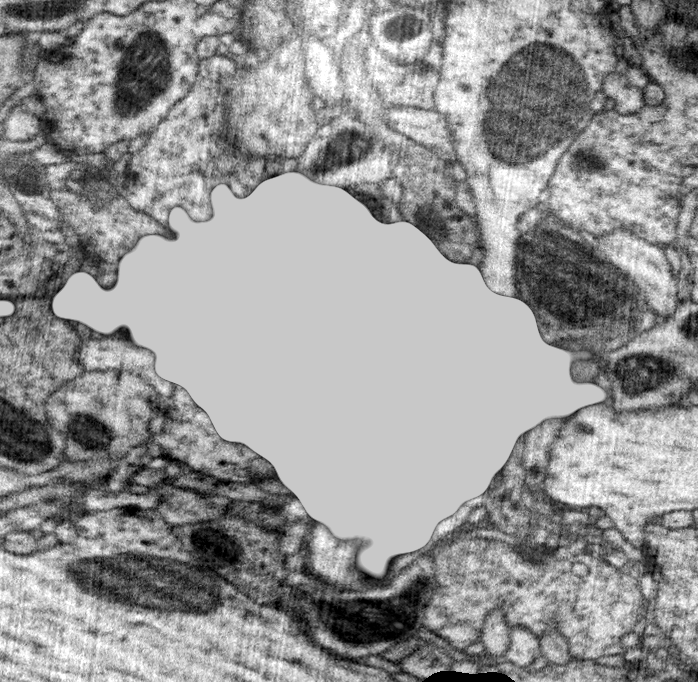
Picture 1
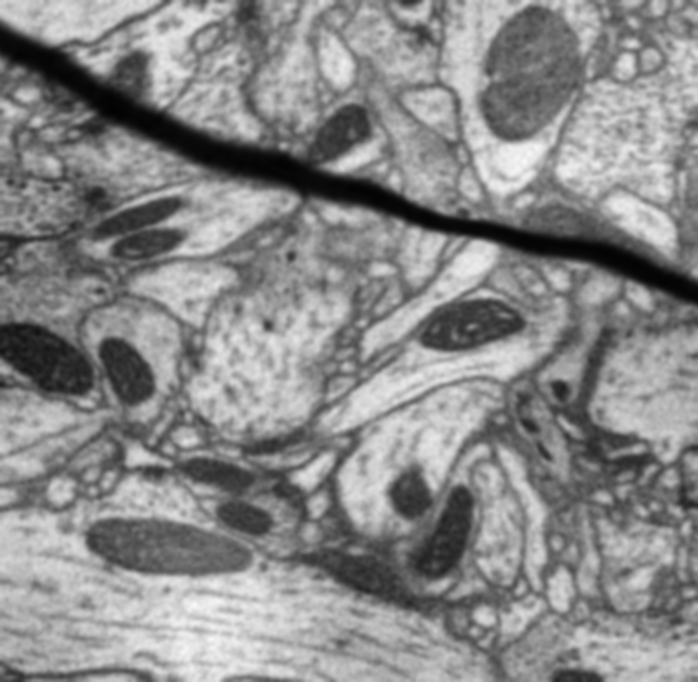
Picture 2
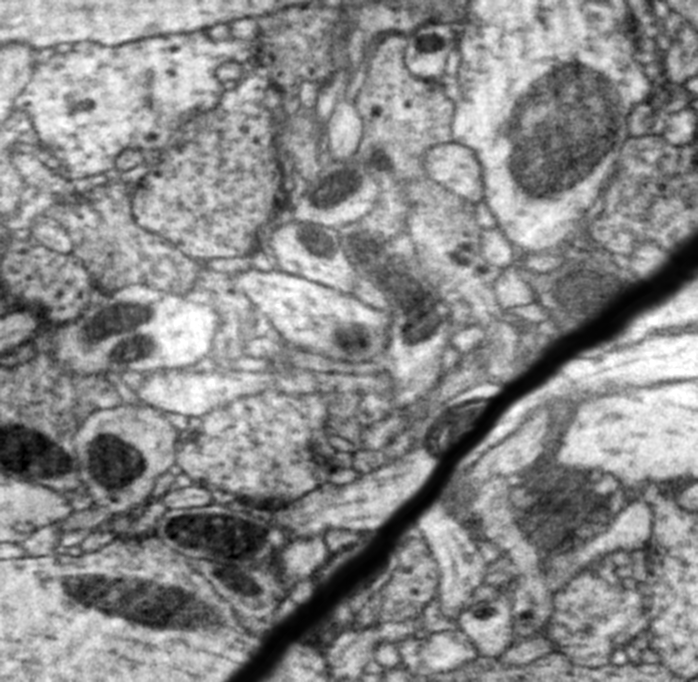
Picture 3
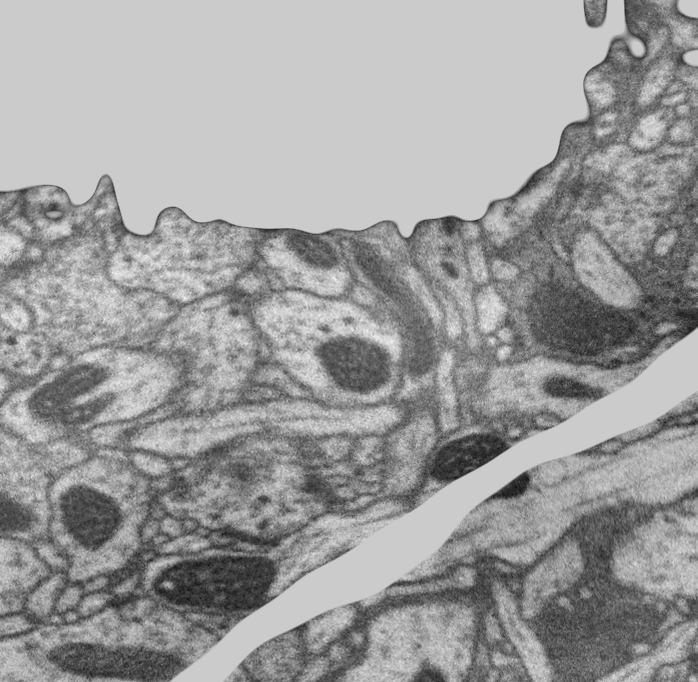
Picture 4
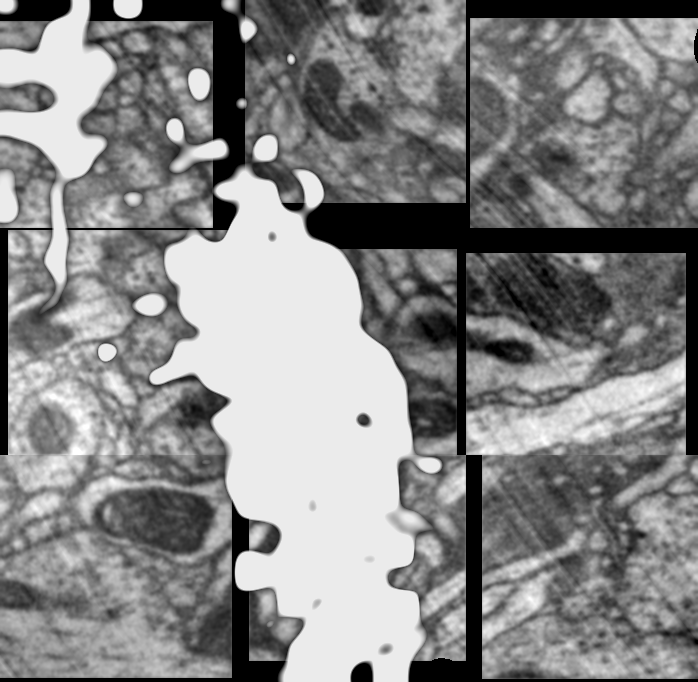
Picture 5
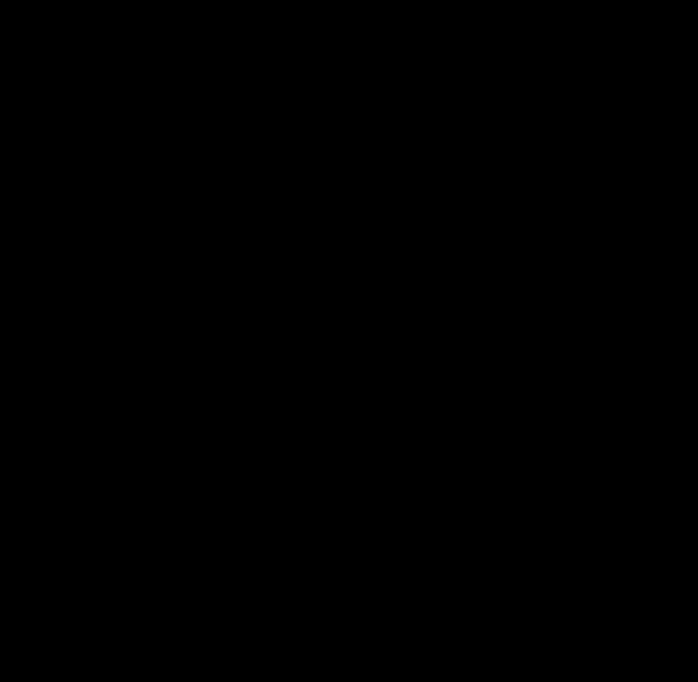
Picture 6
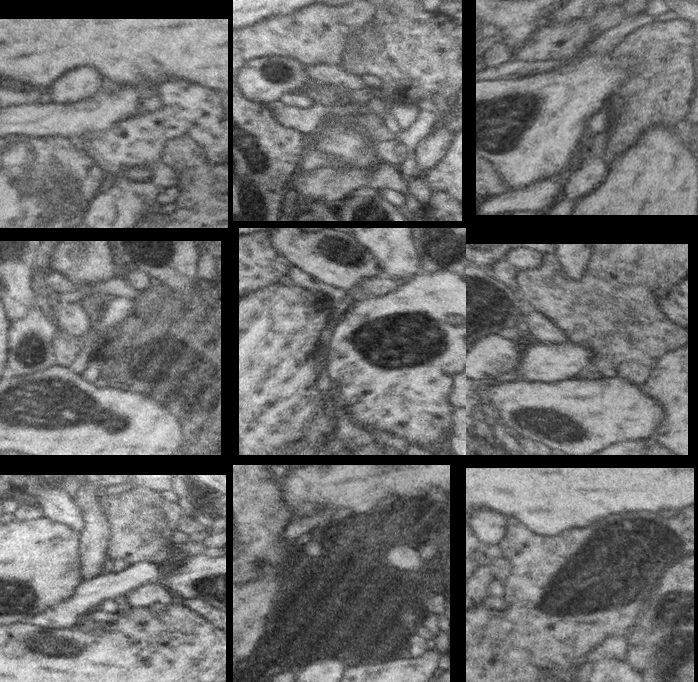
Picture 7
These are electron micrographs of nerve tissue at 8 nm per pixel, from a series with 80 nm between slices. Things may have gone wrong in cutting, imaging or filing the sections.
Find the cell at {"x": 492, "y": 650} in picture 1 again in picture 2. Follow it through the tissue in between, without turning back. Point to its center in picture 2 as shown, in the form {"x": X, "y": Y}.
{"x": 536, "y": 512}

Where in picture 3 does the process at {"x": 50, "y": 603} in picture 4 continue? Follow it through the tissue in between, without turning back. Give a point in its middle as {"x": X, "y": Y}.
{"x": 46, "y": 541}

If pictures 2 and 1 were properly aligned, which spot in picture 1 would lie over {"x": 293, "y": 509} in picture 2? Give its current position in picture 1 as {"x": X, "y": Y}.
{"x": 263, "y": 548}

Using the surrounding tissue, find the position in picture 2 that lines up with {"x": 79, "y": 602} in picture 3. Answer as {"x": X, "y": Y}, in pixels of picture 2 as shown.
{"x": 95, "y": 557}

